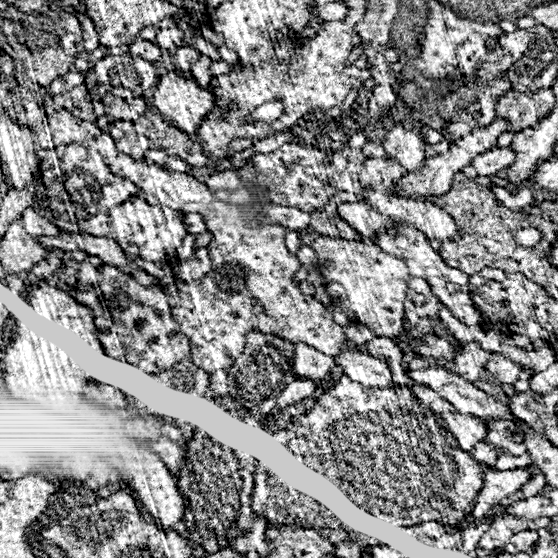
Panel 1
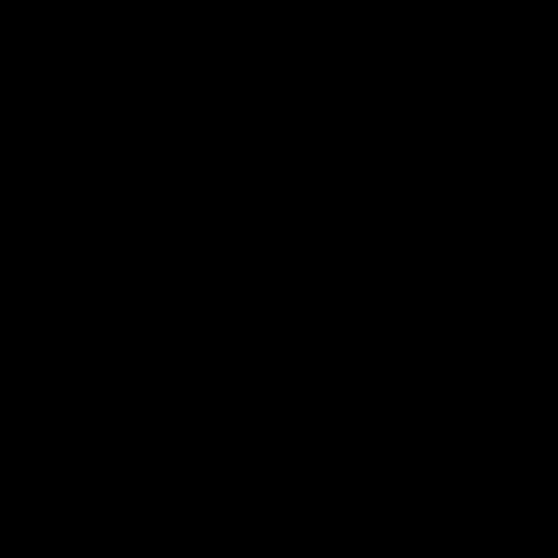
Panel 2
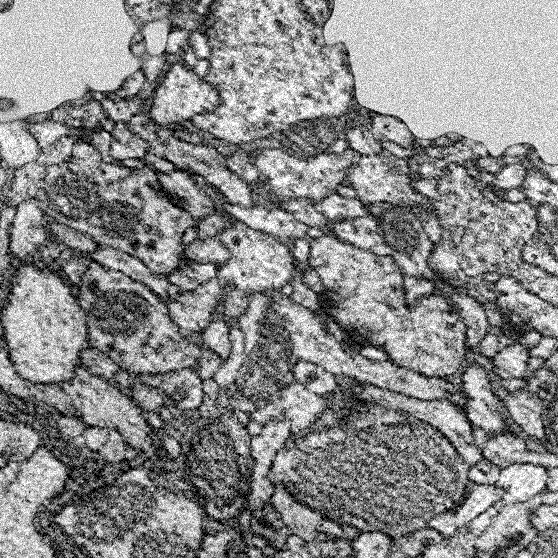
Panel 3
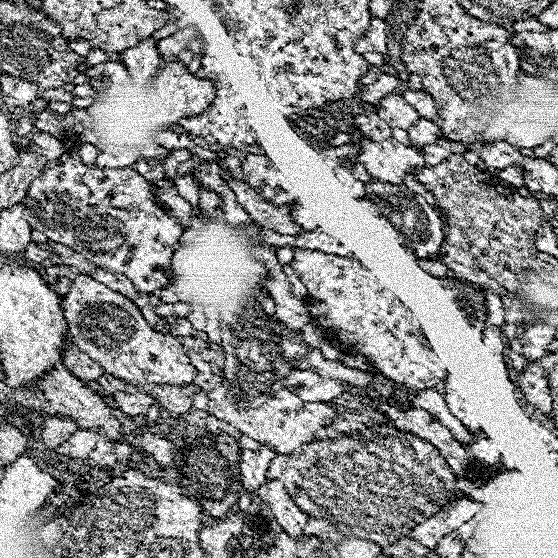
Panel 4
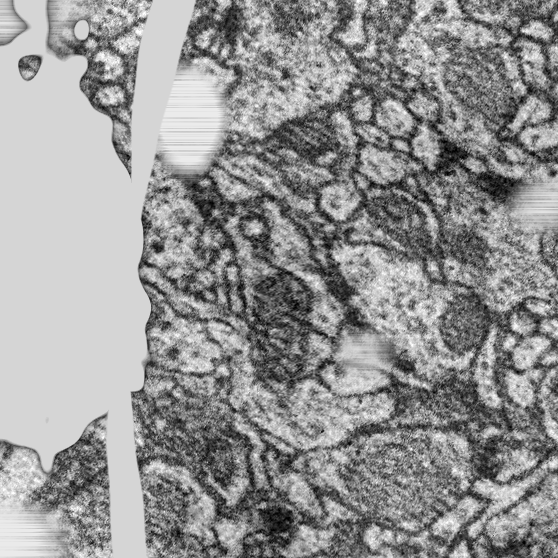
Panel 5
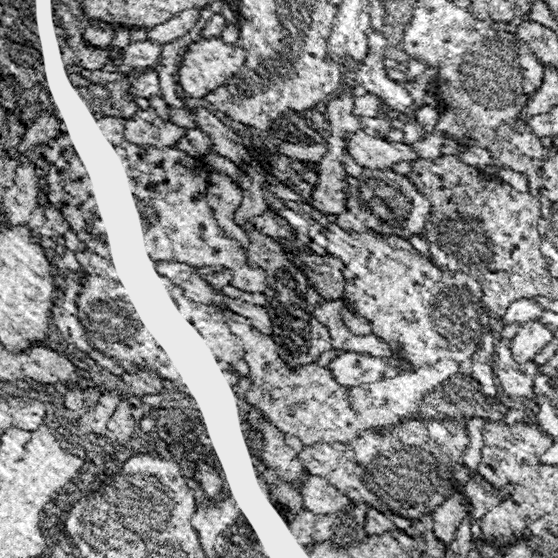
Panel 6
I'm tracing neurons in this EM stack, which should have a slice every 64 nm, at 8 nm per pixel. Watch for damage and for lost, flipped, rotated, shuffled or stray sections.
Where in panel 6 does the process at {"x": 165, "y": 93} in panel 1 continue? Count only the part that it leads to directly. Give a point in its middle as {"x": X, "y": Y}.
{"x": 209, "y": 64}

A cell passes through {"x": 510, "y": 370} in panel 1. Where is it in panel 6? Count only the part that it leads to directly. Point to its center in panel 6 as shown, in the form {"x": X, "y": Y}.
{"x": 527, "y": 346}

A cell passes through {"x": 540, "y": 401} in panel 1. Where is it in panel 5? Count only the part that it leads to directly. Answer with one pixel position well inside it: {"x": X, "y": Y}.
{"x": 522, "y": 393}

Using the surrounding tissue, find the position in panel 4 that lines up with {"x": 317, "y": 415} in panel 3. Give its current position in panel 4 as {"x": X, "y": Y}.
{"x": 306, "y": 423}

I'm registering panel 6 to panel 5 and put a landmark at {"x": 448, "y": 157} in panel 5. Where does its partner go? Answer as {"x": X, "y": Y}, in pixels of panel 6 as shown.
{"x": 450, "y": 148}

